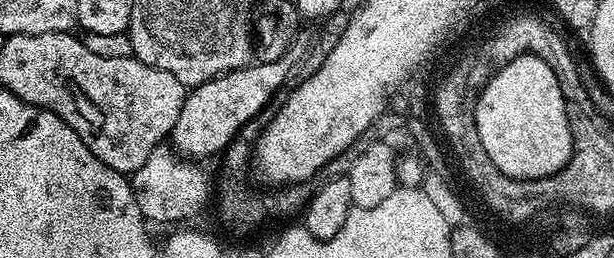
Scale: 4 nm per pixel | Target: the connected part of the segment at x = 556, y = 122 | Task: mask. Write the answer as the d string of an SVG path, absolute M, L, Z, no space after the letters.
M519 55L514 57L504 66L501 71L496 72L488 82L482 86L476 96L475 106L476 117L476 135L481 137L481 143L489 155L489 159L493 161L493 165L497 167L501 173L508 175L514 179L536 179L544 178L547 175L558 173L571 160L573 146L570 133L570 125L567 124L566 103L563 99L562 89L558 77L554 73L554 69L550 69L550 65L546 65L546 61L542 61L537 55Z

